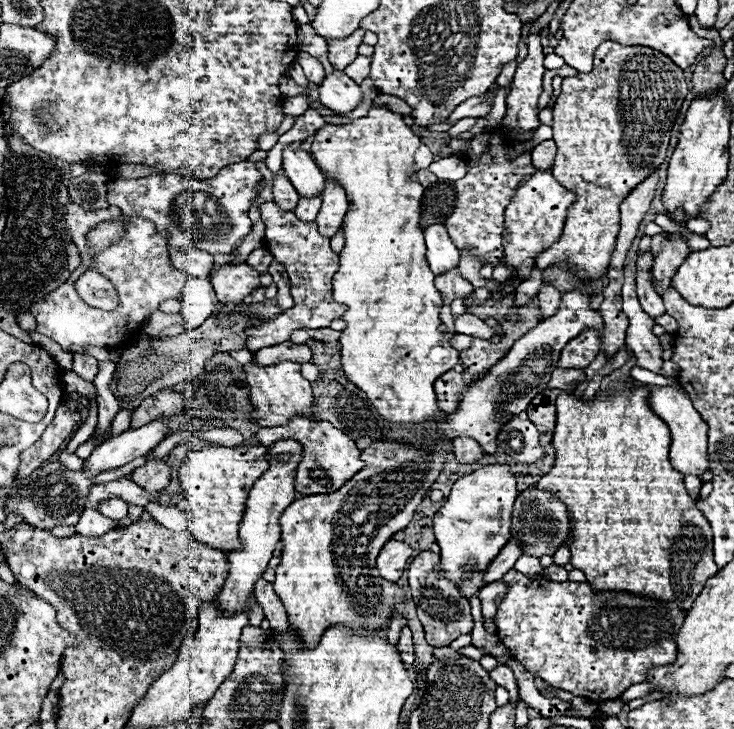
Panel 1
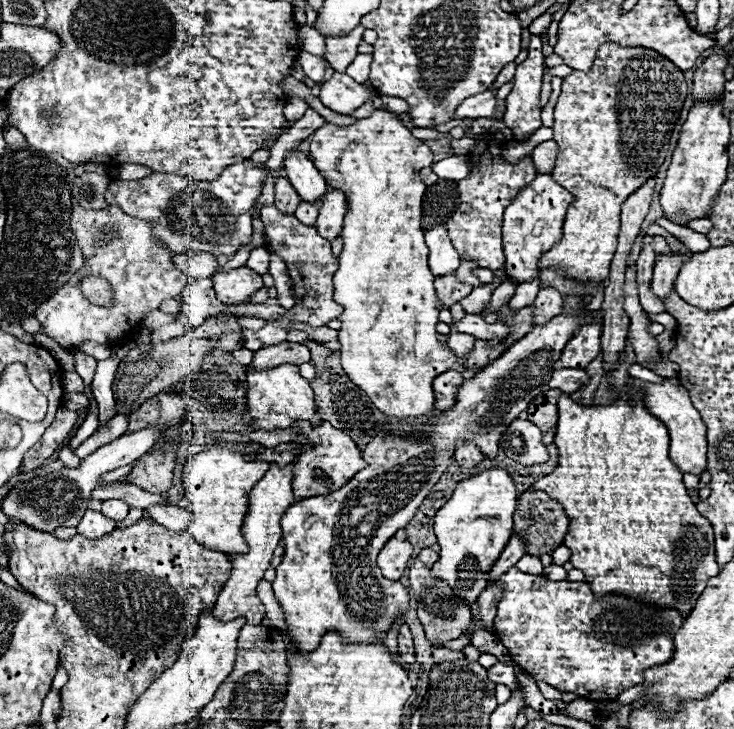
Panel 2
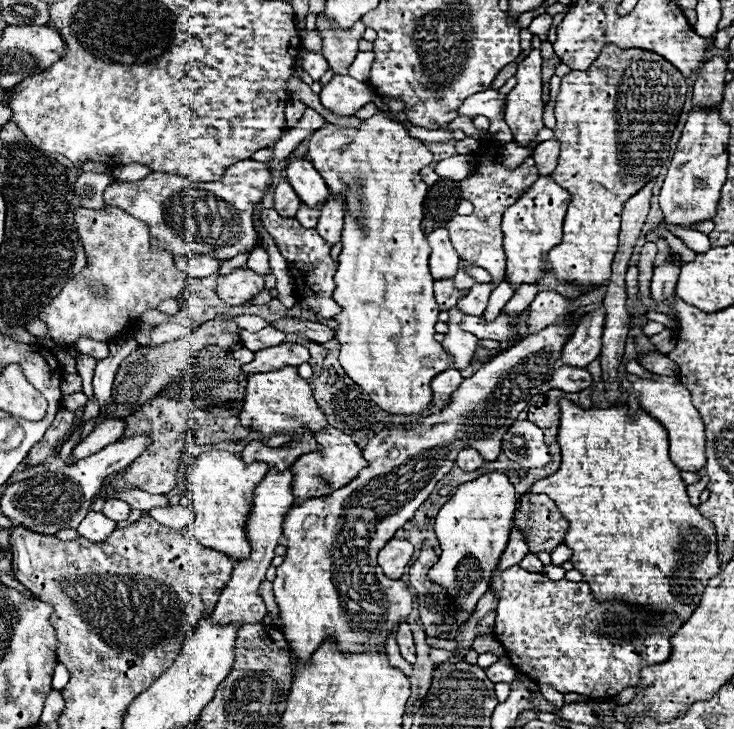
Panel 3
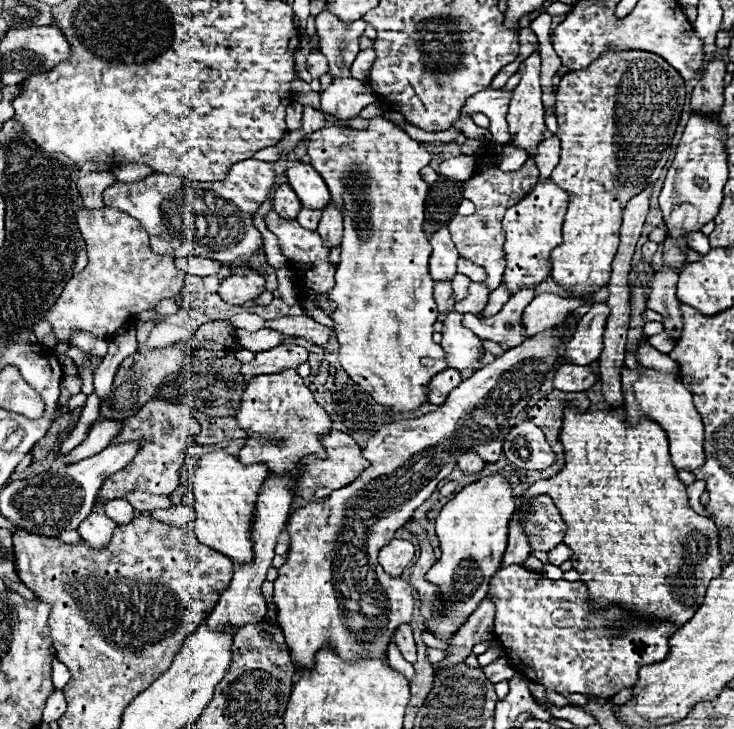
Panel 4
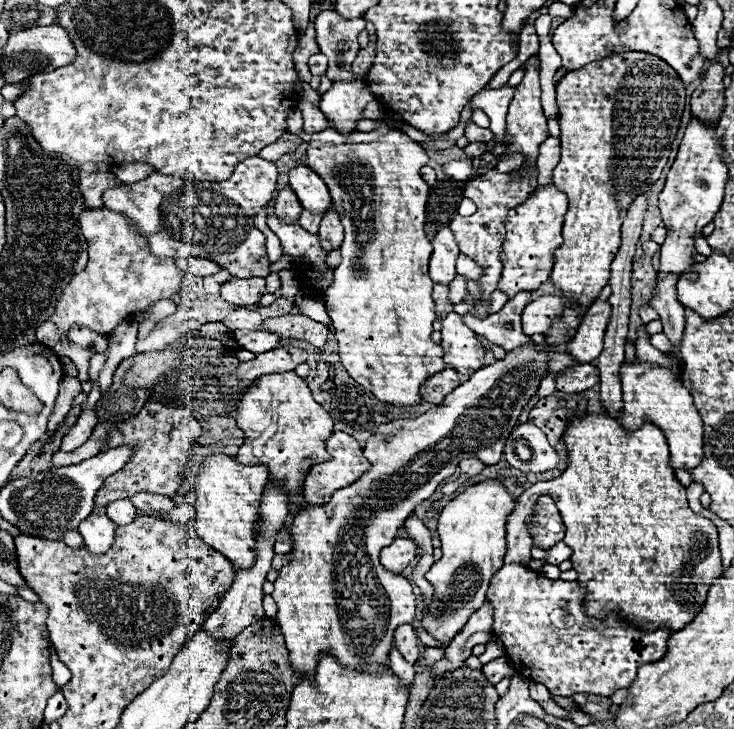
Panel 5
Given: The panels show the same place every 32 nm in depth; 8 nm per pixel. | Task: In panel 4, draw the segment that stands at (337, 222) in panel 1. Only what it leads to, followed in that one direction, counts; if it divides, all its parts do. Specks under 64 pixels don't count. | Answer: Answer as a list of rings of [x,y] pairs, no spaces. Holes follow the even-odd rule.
[[[328,204],[324,208],[322,220],[318,224],[318,234],[320,234],[322,242],[326,244],[326,248],[340,246],[340,242],[342,242],[342,212],[334,204]]]

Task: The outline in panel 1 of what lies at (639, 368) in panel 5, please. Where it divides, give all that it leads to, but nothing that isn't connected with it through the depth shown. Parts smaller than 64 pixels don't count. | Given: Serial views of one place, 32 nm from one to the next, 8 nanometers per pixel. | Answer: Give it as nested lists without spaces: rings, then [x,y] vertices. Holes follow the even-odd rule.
[[[630,380],[630,384],[636,386],[646,386],[650,390],[650,408],[656,412],[658,418],[662,418],[672,434],[672,444],[670,444],[670,462],[672,466],[682,472],[682,474],[694,474],[694,476],[702,476],[708,470],[708,454],[706,454],[706,446],[708,446],[708,426],[706,422],[700,418],[700,414],[694,410],[688,392],[674,384],[668,386],[650,386],[650,384],[640,384],[636,380]]]

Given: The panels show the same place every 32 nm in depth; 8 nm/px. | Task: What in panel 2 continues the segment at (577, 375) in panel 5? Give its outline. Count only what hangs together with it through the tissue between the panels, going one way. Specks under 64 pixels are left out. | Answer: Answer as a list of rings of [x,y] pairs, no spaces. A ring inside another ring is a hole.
[[[558,368],[554,370],[550,380],[550,388],[558,388],[568,394],[580,390],[586,384],[590,384],[590,376],[586,374],[586,370],[578,370],[578,368]]]

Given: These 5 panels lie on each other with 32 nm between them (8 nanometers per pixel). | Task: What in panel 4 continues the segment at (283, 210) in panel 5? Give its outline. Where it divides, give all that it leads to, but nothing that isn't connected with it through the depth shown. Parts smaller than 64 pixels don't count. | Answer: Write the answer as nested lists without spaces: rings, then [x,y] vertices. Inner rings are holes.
[[[282,184],[274,194],[274,212],[284,220],[296,220],[302,204],[288,184]]]

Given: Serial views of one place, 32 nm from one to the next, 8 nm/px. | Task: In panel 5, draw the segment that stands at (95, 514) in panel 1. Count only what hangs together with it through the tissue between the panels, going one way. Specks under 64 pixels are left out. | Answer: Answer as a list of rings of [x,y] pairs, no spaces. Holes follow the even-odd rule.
[[[90,514],[80,526],[78,532],[84,538],[84,546],[92,552],[92,554],[106,554],[112,544],[114,544],[114,536],[116,536],[116,524],[108,518],[108,516],[100,516],[100,514]]]

